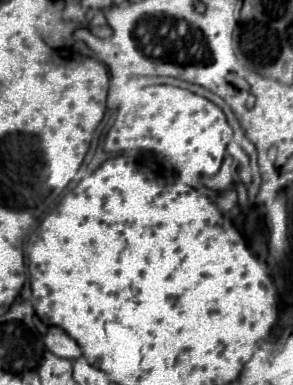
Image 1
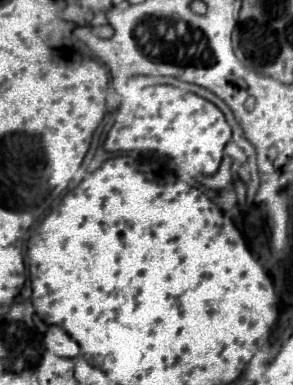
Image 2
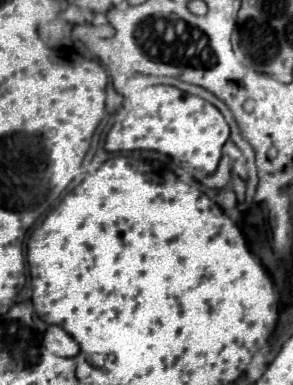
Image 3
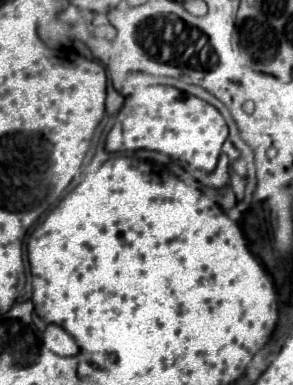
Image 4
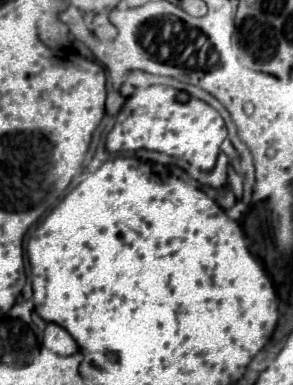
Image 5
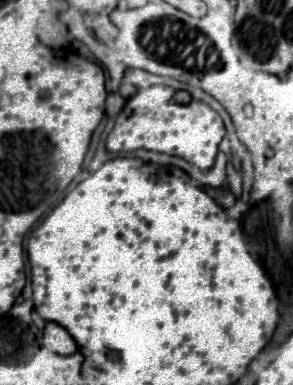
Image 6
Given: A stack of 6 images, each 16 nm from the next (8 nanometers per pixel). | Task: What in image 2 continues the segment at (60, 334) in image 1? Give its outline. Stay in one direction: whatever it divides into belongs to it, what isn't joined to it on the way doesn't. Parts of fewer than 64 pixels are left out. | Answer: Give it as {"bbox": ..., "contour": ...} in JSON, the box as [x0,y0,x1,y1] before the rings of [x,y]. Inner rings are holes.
{"bbox":[44,326,80,358],"contour":[[[50,326],[44,336],[44,344],[56,356],[62,356],[62,358],[78,358],[80,356],[80,346],[62,328]]]}

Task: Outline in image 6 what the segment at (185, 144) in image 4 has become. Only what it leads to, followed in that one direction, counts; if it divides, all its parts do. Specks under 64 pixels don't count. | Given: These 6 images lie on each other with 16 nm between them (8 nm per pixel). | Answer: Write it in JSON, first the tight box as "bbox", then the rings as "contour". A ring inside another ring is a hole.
{"bbox":[108,86,226,170],"contour":[[[152,86],[130,98],[124,110],[116,116],[116,124],[108,134],[108,152],[132,152],[138,148],[154,150],[170,156],[184,158],[192,166],[210,170],[214,166],[218,146],[226,136],[224,122],[216,110],[200,100],[190,100],[188,104],[174,102],[176,90],[170,86]]]}

